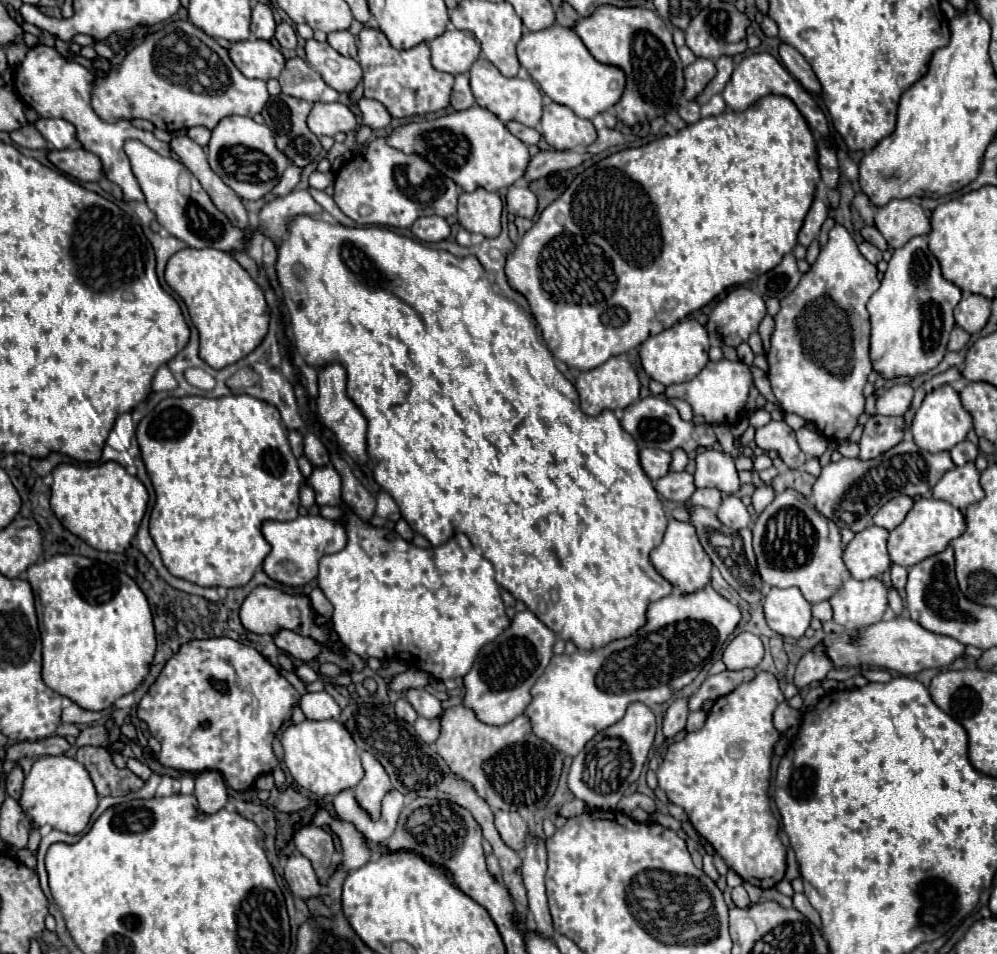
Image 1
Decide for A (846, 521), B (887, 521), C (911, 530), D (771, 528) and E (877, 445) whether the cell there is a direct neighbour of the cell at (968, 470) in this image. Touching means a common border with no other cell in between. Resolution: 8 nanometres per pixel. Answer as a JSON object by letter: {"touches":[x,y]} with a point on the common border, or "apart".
{"A":{"touches":[941,478]},"B":"apart","C":{"touches":[947,503]},"D":"apart","E":"apart"}

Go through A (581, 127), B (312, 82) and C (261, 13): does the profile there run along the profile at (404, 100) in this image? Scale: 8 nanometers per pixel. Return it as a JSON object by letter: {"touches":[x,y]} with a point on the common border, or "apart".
{"A":"apart","B":"apart","C":"apart"}

